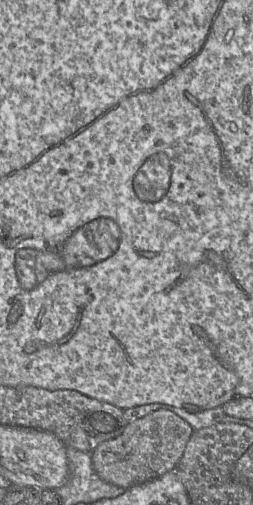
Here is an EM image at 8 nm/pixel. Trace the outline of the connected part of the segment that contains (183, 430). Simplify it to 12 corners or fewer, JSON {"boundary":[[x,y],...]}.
{"boundary":[[174,412],[128,422],[91,453],[124,489],[177,467],[193,431]]}

